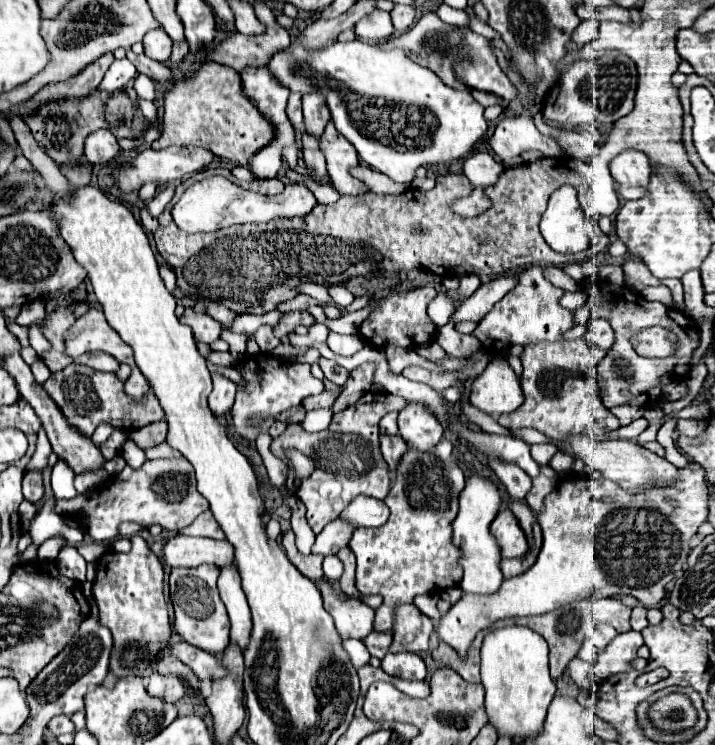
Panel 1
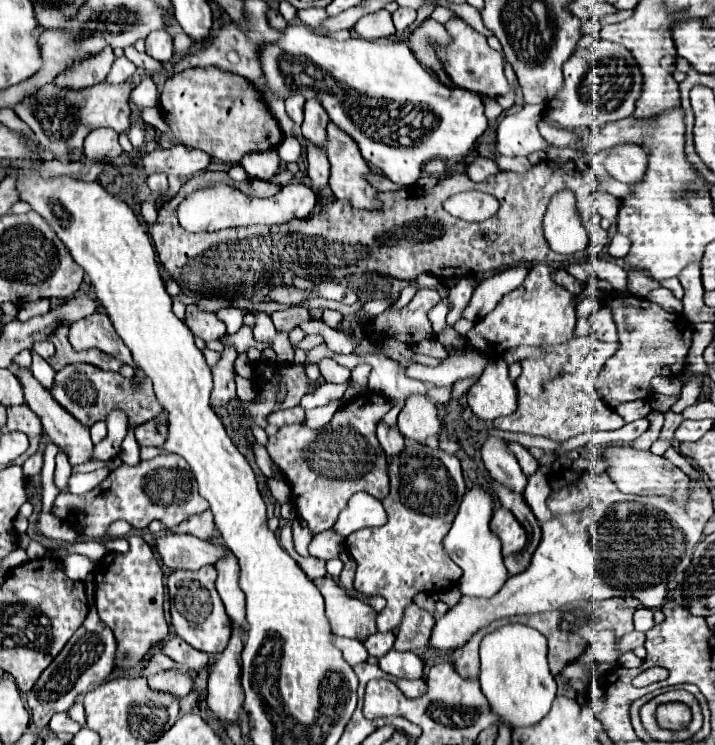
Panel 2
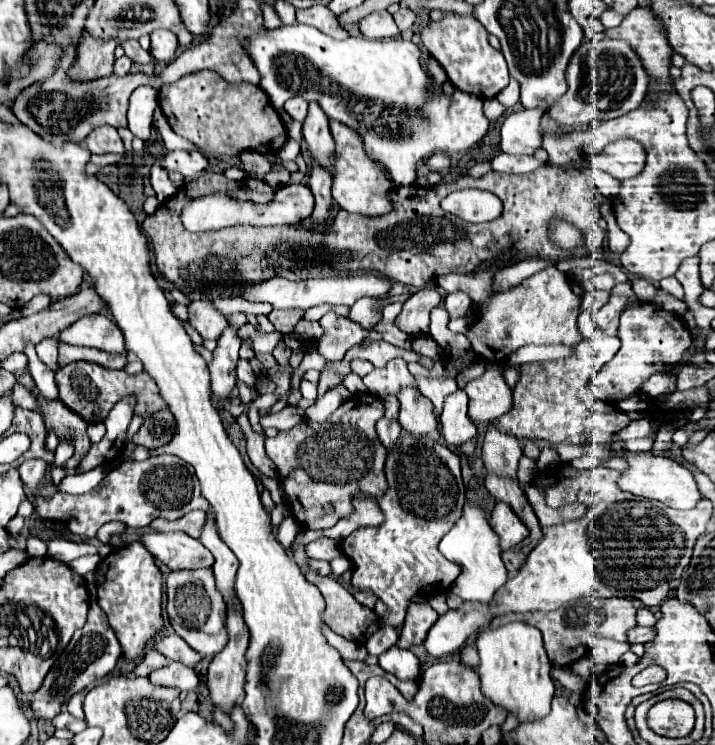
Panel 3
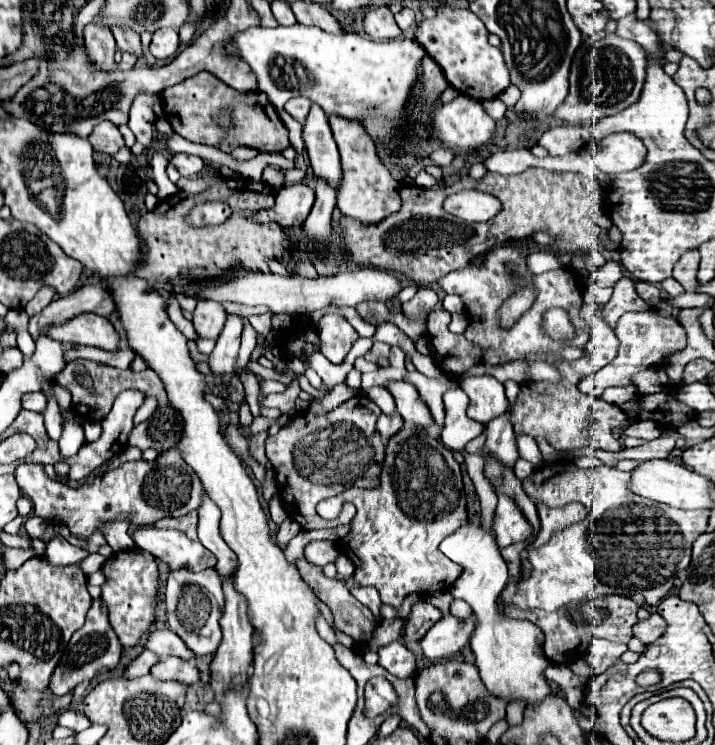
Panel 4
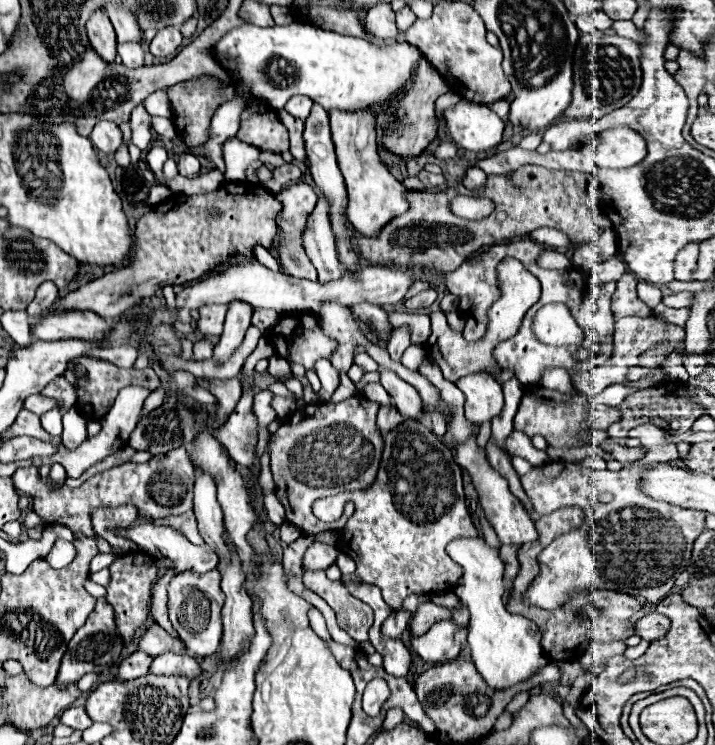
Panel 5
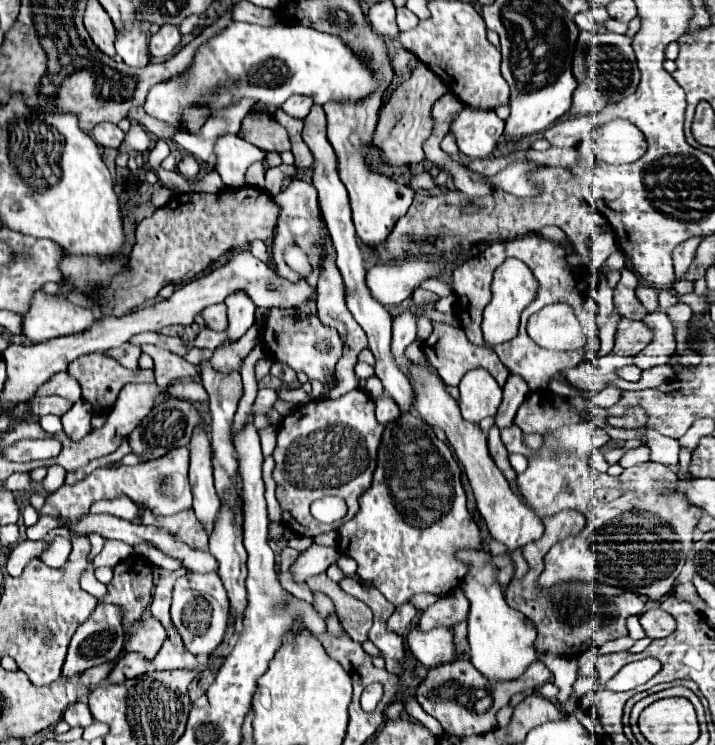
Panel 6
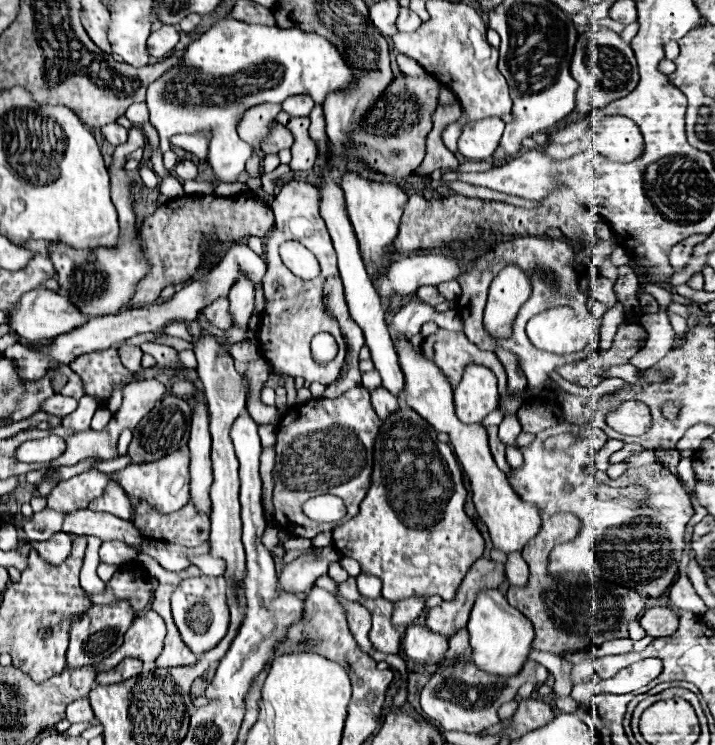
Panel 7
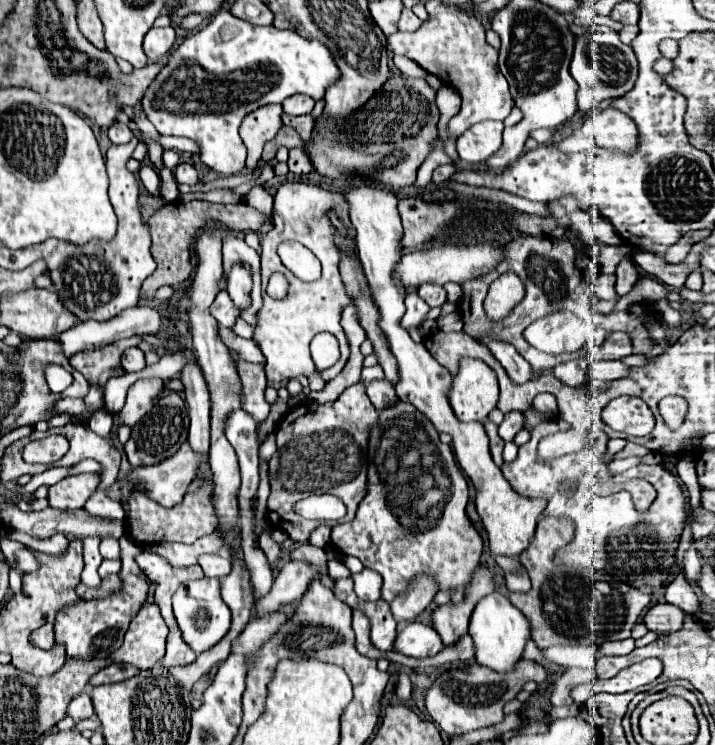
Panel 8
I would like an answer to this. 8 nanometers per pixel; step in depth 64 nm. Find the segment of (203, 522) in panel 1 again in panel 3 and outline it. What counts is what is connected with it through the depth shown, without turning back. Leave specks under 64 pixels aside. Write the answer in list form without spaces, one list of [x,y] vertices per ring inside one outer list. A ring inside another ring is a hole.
[[[192,510],[192,514],[186,514],[184,518],[176,522],[164,522],[164,520],[154,520],[150,528],[154,532],[186,532],[192,538],[200,538],[202,526],[206,524],[208,514],[202,510]]]

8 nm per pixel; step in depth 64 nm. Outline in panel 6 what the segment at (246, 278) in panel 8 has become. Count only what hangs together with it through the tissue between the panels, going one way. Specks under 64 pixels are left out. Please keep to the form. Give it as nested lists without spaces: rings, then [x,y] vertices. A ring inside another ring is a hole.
[[[236,292],[236,294],[228,296],[226,306],[228,306],[228,328],[226,328],[228,340],[224,342],[224,346],[230,346],[236,340],[240,340],[244,336],[244,332],[254,324],[256,306],[242,292]]]

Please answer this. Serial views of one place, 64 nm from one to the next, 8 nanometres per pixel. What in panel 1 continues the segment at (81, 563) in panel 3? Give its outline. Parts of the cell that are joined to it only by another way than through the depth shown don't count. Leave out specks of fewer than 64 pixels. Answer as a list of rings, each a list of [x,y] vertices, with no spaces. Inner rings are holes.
[[[64,546],[56,556],[56,564],[60,572],[70,572],[72,580],[84,582],[86,578],[86,560],[76,552],[74,546]]]

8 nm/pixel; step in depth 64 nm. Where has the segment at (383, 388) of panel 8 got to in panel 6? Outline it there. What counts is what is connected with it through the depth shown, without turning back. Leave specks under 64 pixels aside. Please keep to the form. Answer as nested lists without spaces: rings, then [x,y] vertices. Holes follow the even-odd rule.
[[[388,394],[384,398],[374,400],[374,402],[376,402],[376,418],[382,426],[388,426],[400,418],[400,408],[396,406],[396,402]]]

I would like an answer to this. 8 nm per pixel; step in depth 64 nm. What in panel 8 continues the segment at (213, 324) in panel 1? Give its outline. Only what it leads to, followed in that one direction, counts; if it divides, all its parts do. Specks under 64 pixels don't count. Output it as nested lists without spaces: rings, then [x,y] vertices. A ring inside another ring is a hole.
[[[226,290],[220,292],[214,298],[214,302],[210,306],[210,314],[218,320],[220,326],[226,326],[226,328],[232,328],[236,324],[238,316],[240,316],[240,312],[234,308],[234,304],[232,304],[232,300],[230,300],[230,296],[228,296]]]

